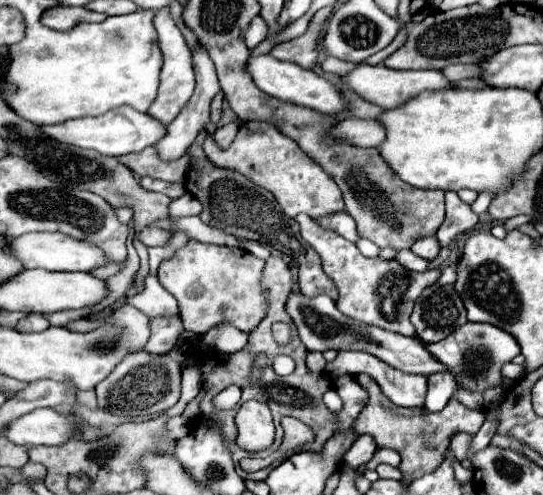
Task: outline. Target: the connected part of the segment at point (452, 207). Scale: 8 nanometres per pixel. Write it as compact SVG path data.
M455 192L445 194L445 206L447 206L447 218L437 230L437 240L441 248L445 248L457 234L471 230L479 220L477 214L471 212L469 204L465 204Z

